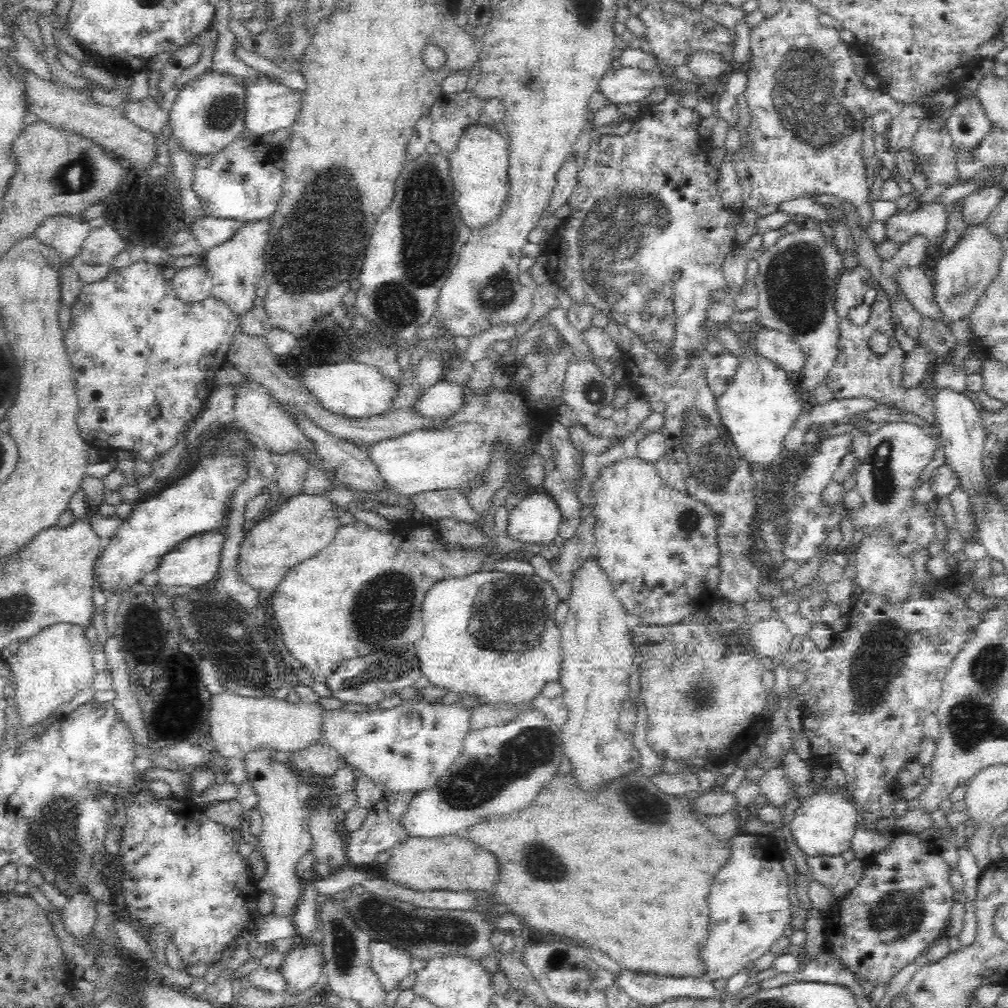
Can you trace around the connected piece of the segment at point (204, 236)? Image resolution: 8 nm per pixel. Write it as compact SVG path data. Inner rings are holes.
M204 216L191 220L192 229L197 237L198 244L200 244L200 253L207 251L209 248L228 242L239 231L246 228L247 222L241 220L225 219L225 218L212 218Z

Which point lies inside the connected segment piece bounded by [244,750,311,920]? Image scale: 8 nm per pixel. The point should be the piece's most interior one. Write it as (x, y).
(283, 837)

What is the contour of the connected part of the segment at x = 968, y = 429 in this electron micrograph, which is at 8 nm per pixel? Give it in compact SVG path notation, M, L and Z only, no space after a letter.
M937 388L931 398L933 422L939 430L946 453L945 465L956 472L964 490L972 500L978 484L978 472L982 464L985 429L981 424L981 412L974 407L974 400L966 397L965 392L956 392L952 388Z

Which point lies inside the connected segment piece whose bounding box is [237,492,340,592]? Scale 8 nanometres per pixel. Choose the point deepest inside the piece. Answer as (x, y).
(305, 524)

